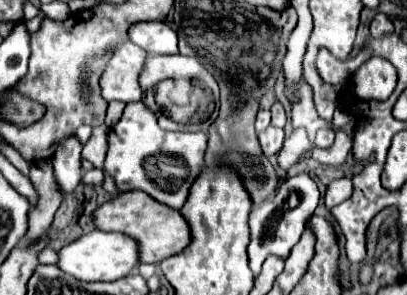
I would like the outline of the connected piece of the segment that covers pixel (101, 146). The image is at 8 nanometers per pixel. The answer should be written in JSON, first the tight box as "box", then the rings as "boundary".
{"box":[82,124,109,169],"boundary":[[[101,124],[93,128],[92,135],[82,149],[82,158],[88,160],[95,168],[103,169],[108,150],[107,137],[109,128]]]}

